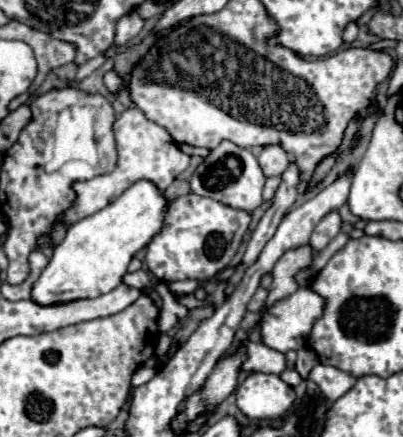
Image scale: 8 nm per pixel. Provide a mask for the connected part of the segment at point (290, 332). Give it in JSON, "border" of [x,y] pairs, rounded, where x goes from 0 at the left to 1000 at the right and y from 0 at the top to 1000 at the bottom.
{"border":[[[747,657],[737,661],[722,680],[682,693],[672,703],[672,712],[663,712],[648,730],[648,767],[653,767],[653,785],[672,799],[687,799],[697,808],[722,803],[722,799],[747,799],[762,785],[762,767],[772,762],[772,748],[782,739],[782,730],[801,725],[801,703],[806,703],[806,684],[797,675],[787,675],[782,666],[772,666],[767,657]]]}

